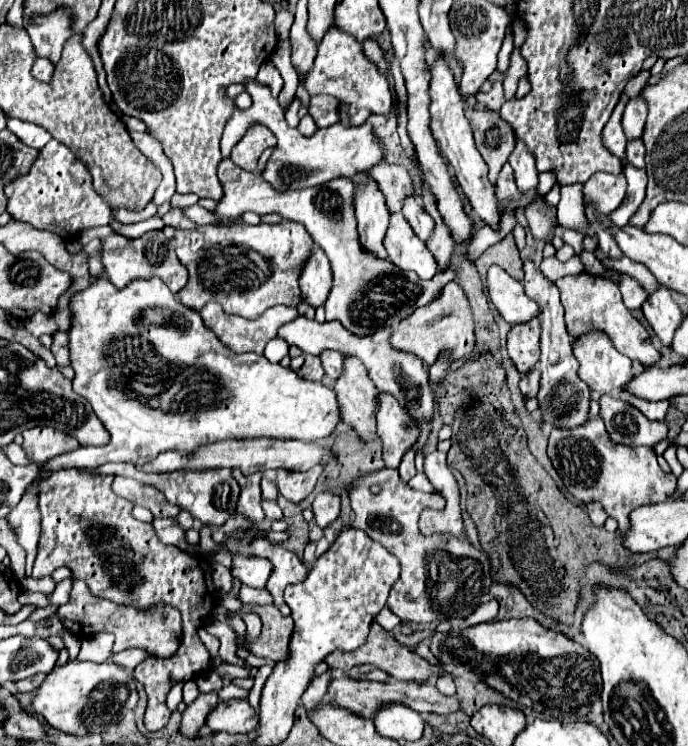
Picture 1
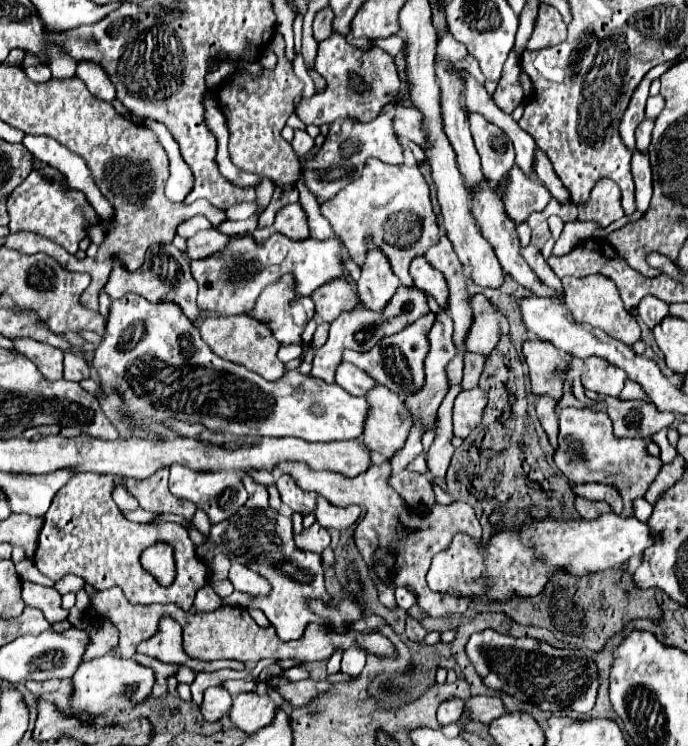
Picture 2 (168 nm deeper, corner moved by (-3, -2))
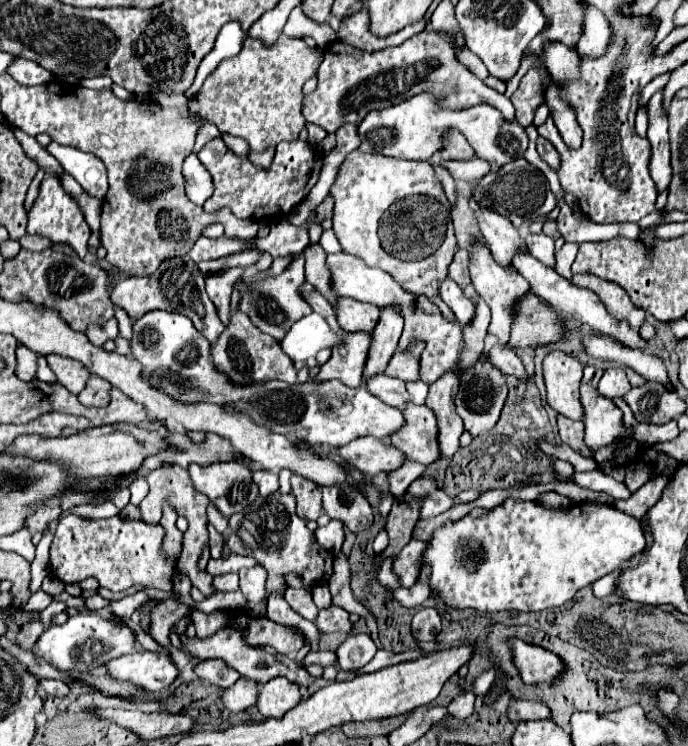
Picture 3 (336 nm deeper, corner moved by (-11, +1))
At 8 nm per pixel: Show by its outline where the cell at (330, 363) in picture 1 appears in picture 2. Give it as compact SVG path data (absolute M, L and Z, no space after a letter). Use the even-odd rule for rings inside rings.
M347 361L339 363L339 367L335 369L335 383L351 395L365 395L371 387L375 387L375 379Z

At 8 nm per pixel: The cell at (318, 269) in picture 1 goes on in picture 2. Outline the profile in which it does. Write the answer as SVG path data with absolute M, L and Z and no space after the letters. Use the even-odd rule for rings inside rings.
M335 277L329 283L315 289L311 299L315 303L315 315L319 317L319 321L327 323L331 323L333 319L337 319L339 313L351 309L357 303L355 289L341 277Z

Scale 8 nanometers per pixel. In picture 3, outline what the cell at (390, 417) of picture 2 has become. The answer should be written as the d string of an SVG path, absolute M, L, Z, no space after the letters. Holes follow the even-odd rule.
M407 404L403 412L407 424L391 436L391 444L399 448L409 460L429 466L441 458L439 450L439 432L437 432L437 416L427 406Z

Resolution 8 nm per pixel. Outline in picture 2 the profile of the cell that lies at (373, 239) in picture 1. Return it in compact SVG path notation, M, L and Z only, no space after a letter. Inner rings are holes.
M365 239L367 253L365 263L361 265L361 277L357 281L357 291L365 307L379 311L387 299L395 293L395 287L401 285L399 277L393 273L389 259L383 255L383 251L373 245L373 241Z

